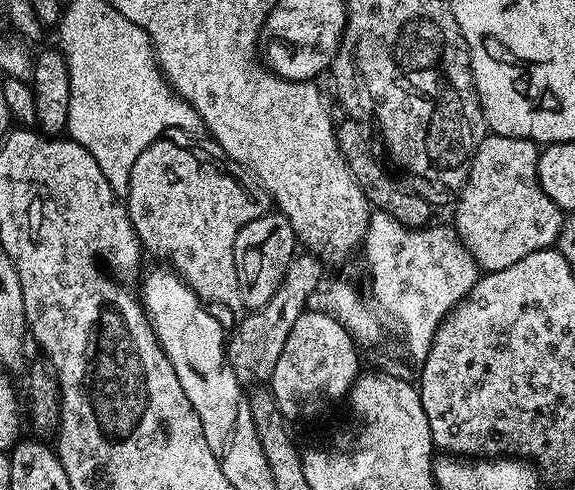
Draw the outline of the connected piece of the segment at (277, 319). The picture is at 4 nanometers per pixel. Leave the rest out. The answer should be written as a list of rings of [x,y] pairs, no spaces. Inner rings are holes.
[[[313,254],[305,255],[295,255],[276,294],[272,294],[272,298],[268,298],[264,306],[247,311],[241,317],[243,320],[239,322],[238,329],[229,337],[226,346],[227,361],[239,381],[247,385],[269,381],[270,376],[276,370],[276,361],[284,350],[284,342],[288,342],[288,334],[292,334],[292,326],[296,326],[296,318],[300,318],[300,314],[307,311],[310,297],[319,291],[323,283],[323,261]]]

